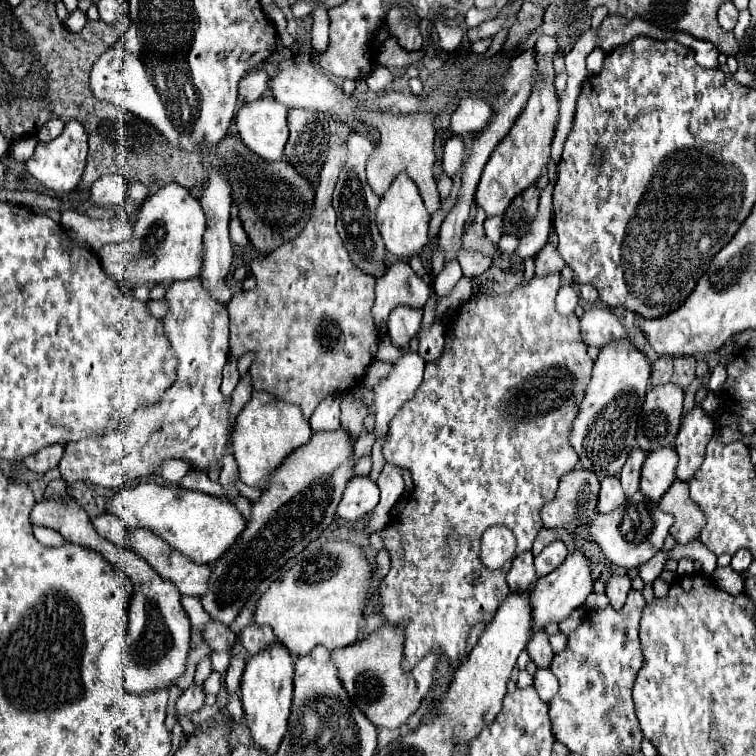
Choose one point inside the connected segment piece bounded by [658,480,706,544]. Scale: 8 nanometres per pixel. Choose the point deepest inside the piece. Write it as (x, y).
(689, 520)

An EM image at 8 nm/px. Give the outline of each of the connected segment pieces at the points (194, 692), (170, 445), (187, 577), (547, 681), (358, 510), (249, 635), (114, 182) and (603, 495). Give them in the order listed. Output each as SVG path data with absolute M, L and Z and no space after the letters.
M192 684L184 694L180 694L180 698L176 702L176 712L188 716L188 714L192 714L204 706L204 698L206 698L204 686Z
M202 278L174 282L166 292L166 302L170 306L168 316L164 318L164 328L168 332L172 352L178 358L178 378L170 390L166 390L160 404L152 408L138 410L128 422L114 428L104 438L86 438L80 442L70 442L64 446L64 456L60 462L62 480L68 484L90 482L102 488L120 490L124 486L134 486L136 480L158 474L158 468L164 460L180 458L192 464L196 470L208 470L212 462L222 466L222 454L228 440L228 406L230 400L224 400L220 394L222 368L228 362L228 312L226 306L216 302L208 290L202 286Z
M146 528L128 530L130 550L144 558L162 578L176 584L182 596L206 594L210 568L206 564L194 564L180 552L174 552L164 540L154 536Z
M538 668L534 674L534 688L544 702L550 702L558 694L558 678L548 668Z
M368 476L352 478L344 490L342 502L338 504L338 516L344 520L360 520L374 510L378 496L380 490Z
M248 624L244 630L238 632L238 640L248 650L248 654L256 654L256 652L264 650L266 646L270 646L276 638L274 638L274 632L270 630L270 626Z
M120 174L106 175L90 188L92 204L105 208L123 207L128 196L128 181Z
M606 476L602 482L600 482L600 496L598 496L598 506L596 510L606 514L606 512L612 512L616 510L622 502L624 502L624 492L622 492L622 486L620 486L620 480L616 476Z

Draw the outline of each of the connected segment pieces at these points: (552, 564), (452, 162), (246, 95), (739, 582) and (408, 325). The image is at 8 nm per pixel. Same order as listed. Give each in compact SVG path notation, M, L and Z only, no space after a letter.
M560 540L552 542L550 546L546 546L546 548L536 556L536 562L534 562L534 564L536 564L536 576L542 578L542 576L550 574L554 568L558 568L558 566L564 562L566 556L568 556L568 550L566 550L564 542L560 542Z
M452 136L444 144L444 158L442 158L442 168L448 176L454 176L462 170L466 158L466 148L464 142L458 136Z
M252 70L246 78L240 80L238 86L238 102L256 102L268 90L268 74L266 70Z
M730 566L728 568L716 568L714 574L712 574L712 582L718 588L722 588L728 594L734 594L734 596L738 596L738 594L744 592L744 580L742 580L742 576L736 570L732 570Z
M400 306L388 318L388 336L394 346L408 350L410 340L416 336L422 324L422 310Z

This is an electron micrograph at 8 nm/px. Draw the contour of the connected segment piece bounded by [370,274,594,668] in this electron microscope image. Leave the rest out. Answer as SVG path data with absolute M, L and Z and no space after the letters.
M548 274L544 278L532 278L528 284L520 284L518 288L514 288L508 294L492 294L488 290L478 290L478 294L474 294L468 300L468 304L464 302L458 308L456 318L446 332L446 342L444 342L444 350L442 350L440 358L426 362L424 382L416 390L414 398L402 406L402 410L394 416L394 422L390 424L390 432L384 440L382 454L388 462L410 470L412 480L414 480L414 492L412 492L410 502L406 504L406 508L400 514L400 524L388 524L380 532L384 542L386 542L386 548L392 556L392 568L390 568L388 576L382 580L382 586L374 592L370 606L378 604L378 610L386 616L386 622L404 624L404 630L406 630L404 666L406 668L414 666L430 650L440 650L442 656L450 658L452 662L464 658L466 638L468 638L470 628L478 622L490 622L494 618L496 608L500 606L500 602L510 592L510 588L506 586L506 574L510 570L508 562L498 570L490 570L486 566L480 566L480 540L482 540L484 530L492 528L492 526L506 526L516 536L516 552L530 550L538 530L542 528L542 520L538 514L540 508L554 498L560 478L566 472L574 470L574 466L578 464L578 454L570 446L570 426L574 424L574 418L578 416L578 410L582 406L582 398L586 396L586 386L590 382L594 360L590 360L590 356L586 354L586 344L580 336L578 316L576 314L562 316L556 310L558 290L560 290L560 274Z

